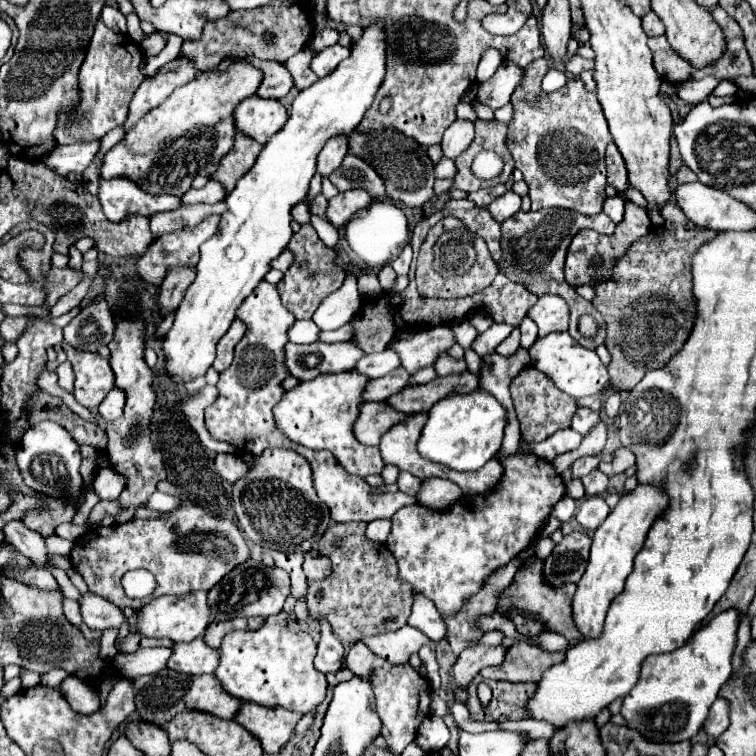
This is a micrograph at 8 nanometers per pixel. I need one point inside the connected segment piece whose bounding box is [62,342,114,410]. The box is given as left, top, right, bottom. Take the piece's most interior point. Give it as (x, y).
(94, 378)

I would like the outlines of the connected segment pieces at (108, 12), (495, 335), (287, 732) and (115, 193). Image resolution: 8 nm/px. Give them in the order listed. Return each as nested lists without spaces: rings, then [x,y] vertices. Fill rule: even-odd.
[[[105,5],[101,11],[101,20],[108,28],[122,34],[127,33],[126,17],[122,12],[115,7]]]
[[[494,324],[492,328],[488,328],[484,334],[480,334],[480,336],[472,342],[474,352],[476,352],[478,356],[494,354],[494,352],[496,352],[496,346],[498,346],[500,342],[504,342],[512,330],[514,330],[514,328],[508,326],[508,324]]]
[[[242,704],[236,714],[236,720],[262,742],[268,754],[276,754],[288,742],[300,718],[302,714],[284,708],[260,708],[260,704]]]
[[[98,176],[98,182],[98,200],[104,208],[106,218],[112,222],[124,220],[128,214],[154,216],[158,212],[176,210],[182,206],[182,200],[178,196],[150,196],[138,184],[132,184],[122,176],[116,176],[116,180],[104,180]]]

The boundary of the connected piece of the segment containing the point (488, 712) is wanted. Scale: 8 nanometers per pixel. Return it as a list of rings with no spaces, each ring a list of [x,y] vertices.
[[[486,680],[486,684],[492,688],[492,700],[488,706],[484,706],[484,718],[530,718],[526,712],[526,704],[532,698],[532,692],[536,692],[536,684],[512,684],[492,680]]]

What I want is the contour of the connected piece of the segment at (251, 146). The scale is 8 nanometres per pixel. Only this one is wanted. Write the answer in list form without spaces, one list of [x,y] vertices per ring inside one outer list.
[[[236,136],[234,148],[222,158],[222,162],[212,178],[222,182],[224,188],[228,192],[232,192],[236,182],[252,168],[260,148],[262,146],[256,140],[252,140],[250,136]]]

